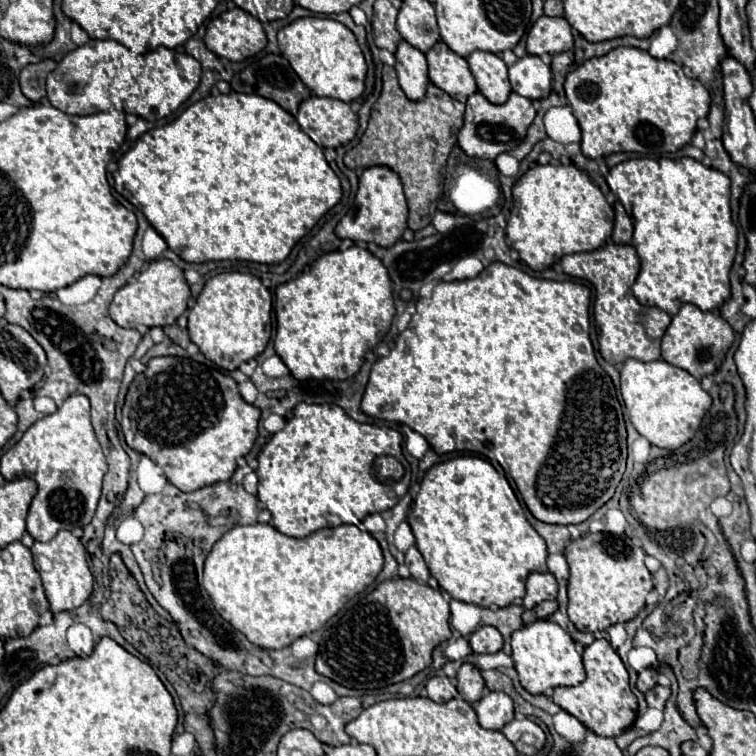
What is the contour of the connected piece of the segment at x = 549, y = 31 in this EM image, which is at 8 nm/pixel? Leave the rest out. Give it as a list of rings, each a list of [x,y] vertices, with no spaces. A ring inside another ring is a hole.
[[[542,16],[536,20],[536,24],[528,32],[526,50],[528,54],[542,56],[542,54],[562,54],[568,52],[574,46],[572,26],[566,22],[566,18],[550,18]]]

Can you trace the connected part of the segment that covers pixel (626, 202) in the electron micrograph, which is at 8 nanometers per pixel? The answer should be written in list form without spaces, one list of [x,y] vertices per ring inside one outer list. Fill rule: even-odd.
[[[636,158],[614,166],[606,180],[622,206],[634,218],[632,246],[636,248],[642,264],[632,286],[636,300],[642,306],[656,306],[668,316],[674,316],[686,302],[696,304],[700,310],[718,310],[730,298],[728,274],[736,256],[738,240],[738,230],[730,216],[730,178],[692,158]]]

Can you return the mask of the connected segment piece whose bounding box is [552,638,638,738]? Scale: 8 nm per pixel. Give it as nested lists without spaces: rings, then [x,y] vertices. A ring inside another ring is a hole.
[[[602,638],[594,640],[588,648],[584,648],[582,660],[584,660],[584,670],[586,670],[586,680],[578,686],[554,688],[552,700],[562,710],[566,710],[574,718],[578,718],[590,732],[594,732],[598,736],[616,738],[634,724],[636,712],[638,712],[638,700],[632,694],[630,684],[628,684],[628,680],[630,680],[628,670],[622,664],[616,650],[610,646],[610,642],[602,640]]]

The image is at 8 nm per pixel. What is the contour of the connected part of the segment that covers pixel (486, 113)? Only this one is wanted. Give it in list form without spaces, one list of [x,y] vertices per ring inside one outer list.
[[[476,92],[466,102],[464,126],[458,132],[458,146],[472,158],[496,160],[498,154],[512,152],[526,138],[526,128],[530,128],[534,116],[536,116],[536,110],[532,102],[524,96],[518,96],[512,92],[508,102],[500,106],[500,104],[488,102],[480,92]]]

